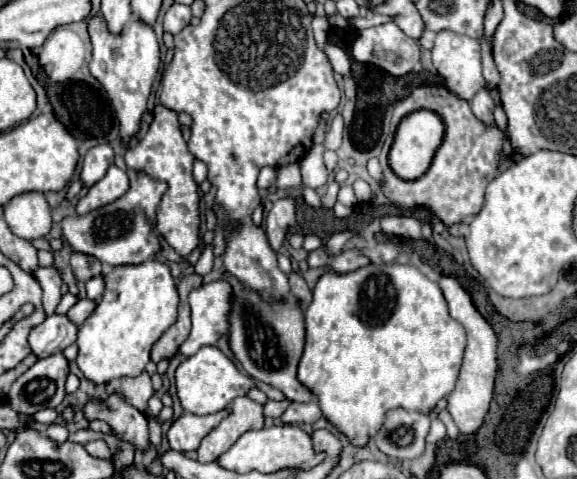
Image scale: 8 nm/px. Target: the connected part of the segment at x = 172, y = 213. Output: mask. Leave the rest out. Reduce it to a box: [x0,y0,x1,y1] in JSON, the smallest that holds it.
[124,103,200,257]

